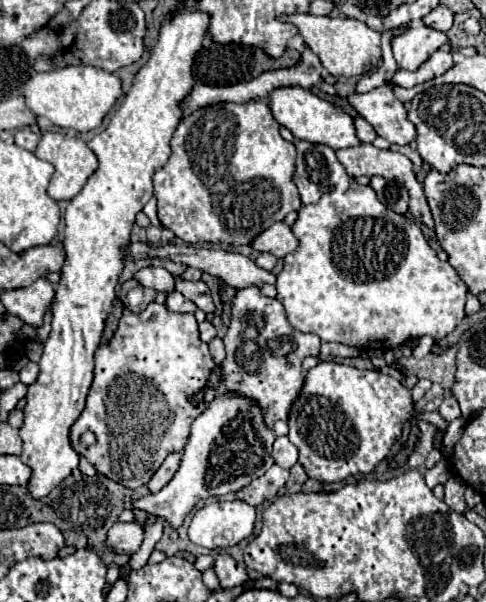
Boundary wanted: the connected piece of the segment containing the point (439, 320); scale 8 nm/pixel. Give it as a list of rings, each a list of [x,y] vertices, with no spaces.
[[[352,180],[350,188],[346,192],[332,190],[332,192],[322,194],[322,198],[316,204],[304,204],[298,210],[298,220],[294,222],[292,232],[298,238],[300,244],[292,254],[288,254],[284,258],[284,268],[276,278],[276,290],[278,290],[276,298],[282,302],[282,306],[286,310],[286,316],[288,316],[288,322],[294,330],[316,334],[322,342],[338,342],[338,344],[352,346],[352,348],[358,348],[358,350],[368,350],[368,348],[372,348],[372,350],[390,350],[392,348],[394,350],[394,348],[402,346],[406,340],[420,338],[420,336],[426,336],[426,334],[432,336],[434,340],[440,340],[448,332],[452,332],[456,328],[456,324],[464,318],[466,286],[464,286],[462,278],[456,274],[456,270],[448,262],[442,262],[438,258],[438,254],[430,248],[422,230],[414,222],[408,220],[402,214],[396,214],[394,210],[388,210],[388,206],[384,206],[376,198],[376,192],[370,186],[360,186],[356,180]]]

